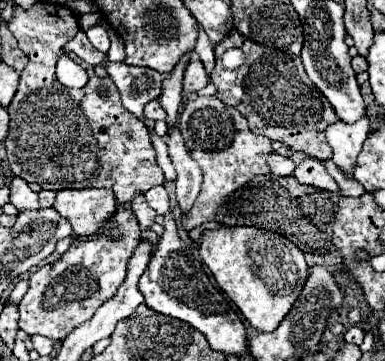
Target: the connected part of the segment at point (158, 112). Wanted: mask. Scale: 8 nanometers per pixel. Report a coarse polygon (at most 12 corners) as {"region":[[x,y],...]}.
{"region":[[159,101],[145,105],[145,117],[159,121],[165,119]]}

